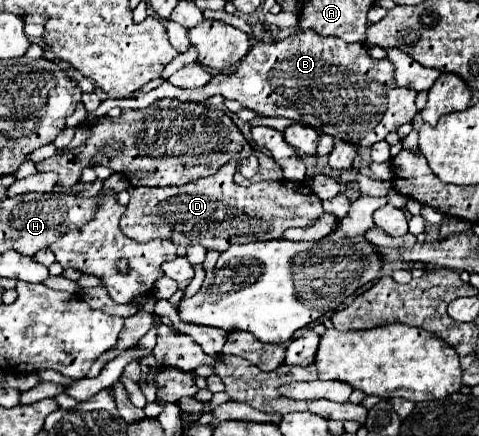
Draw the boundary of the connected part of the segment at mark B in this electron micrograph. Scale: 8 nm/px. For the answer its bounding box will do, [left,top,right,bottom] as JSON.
[84,31,418,147]

